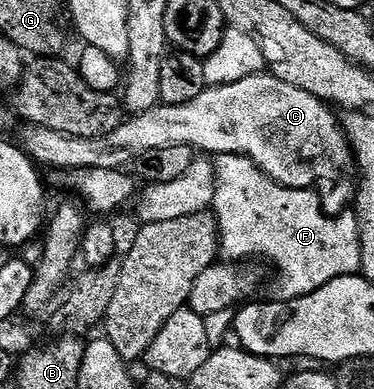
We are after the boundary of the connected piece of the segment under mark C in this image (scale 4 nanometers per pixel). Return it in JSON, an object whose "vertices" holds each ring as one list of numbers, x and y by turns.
{"vertices":[[263,72,232,84,207,86,200,96,188,100,188,104,154,106,148,112,127,117,127,122,126,119,119,121,115,130,108,130,99,138,77,138,32,124,16,142,31,162,61,172,118,172,144,156,144,152,173,146,189,146,206,156,244,156,251,158,281,186,320,192,323,212,333,216,347,209,346,201,352,198,349,174,356,170,354,152,346,139,343,123,339,119,337,122,333,113,335,111,312,96,312,92,304,92]]}

